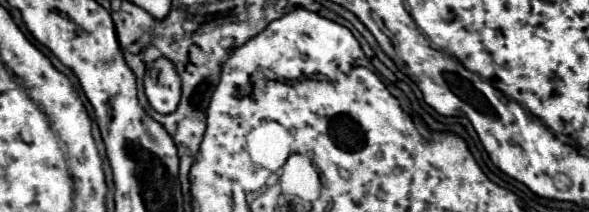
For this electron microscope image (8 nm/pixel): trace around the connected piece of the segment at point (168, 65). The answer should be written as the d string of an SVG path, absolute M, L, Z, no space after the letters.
M168 57L146 65L144 89L150 105L158 113L172 113L180 101L180 75Z

